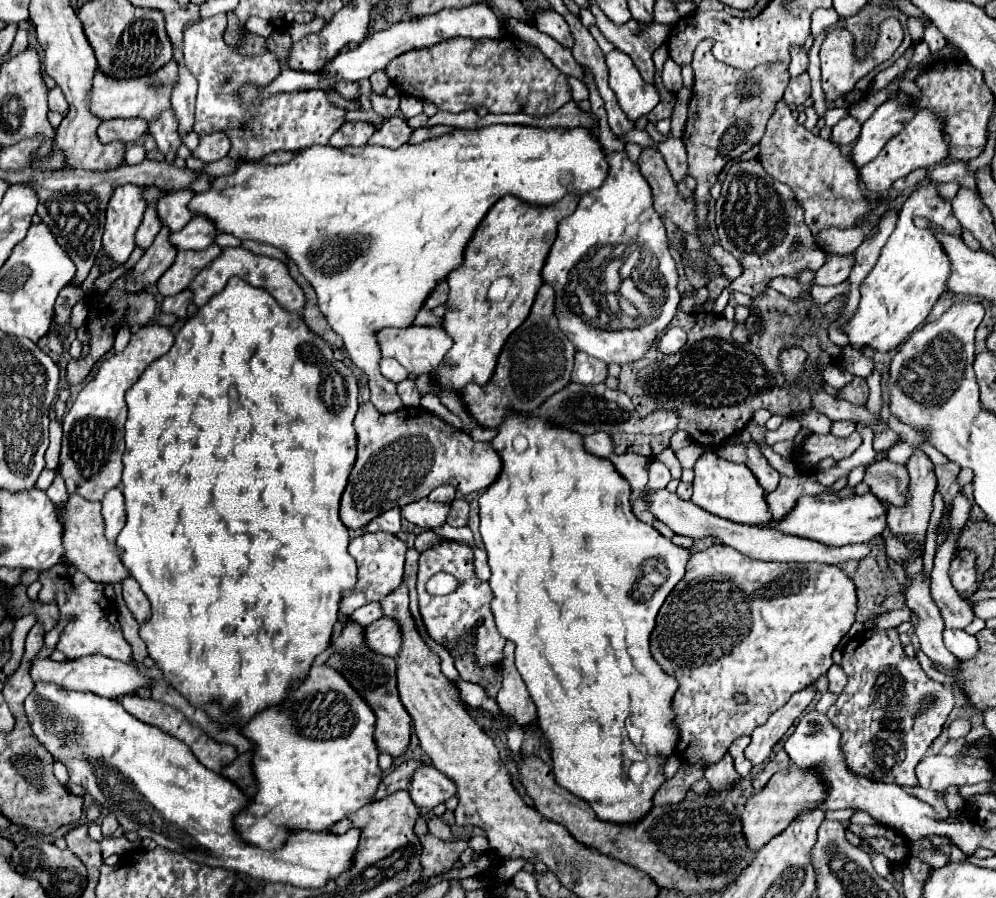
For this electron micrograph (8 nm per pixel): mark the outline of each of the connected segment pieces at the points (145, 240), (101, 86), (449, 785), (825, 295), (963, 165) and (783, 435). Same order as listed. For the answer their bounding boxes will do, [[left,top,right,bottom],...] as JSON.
[[136,192,168,250],[92,60,178,122],[408,766,456,808],[811,281,848,307],[930,160,978,192],[766,418,801,445]]

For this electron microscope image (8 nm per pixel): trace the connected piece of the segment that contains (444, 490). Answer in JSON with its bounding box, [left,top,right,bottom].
[428,486,456,502]

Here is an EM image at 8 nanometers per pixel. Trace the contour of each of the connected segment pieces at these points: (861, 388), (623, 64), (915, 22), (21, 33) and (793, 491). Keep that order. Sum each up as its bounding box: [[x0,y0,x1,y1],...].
[[836,376,868,404],[606,50,660,120],[907,18,925,41],[2,30,31,60],[766,474,830,520]]

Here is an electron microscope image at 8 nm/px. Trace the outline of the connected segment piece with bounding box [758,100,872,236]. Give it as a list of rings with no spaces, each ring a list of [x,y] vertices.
[[[778,100],[774,106],[766,134],[760,140],[758,160],[774,180],[784,182],[792,188],[796,202],[804,210],[804,224],[812,230],[814,236],[832,226],[840,230],[854,228],[862,224],[864,216],[868,216],[868,212],[872,210],[870,200],[860,188],[858,168],[854,166],[854,162],[844,156],[836,144],[818,138],[802,124],[798,124],[784,100]]]

